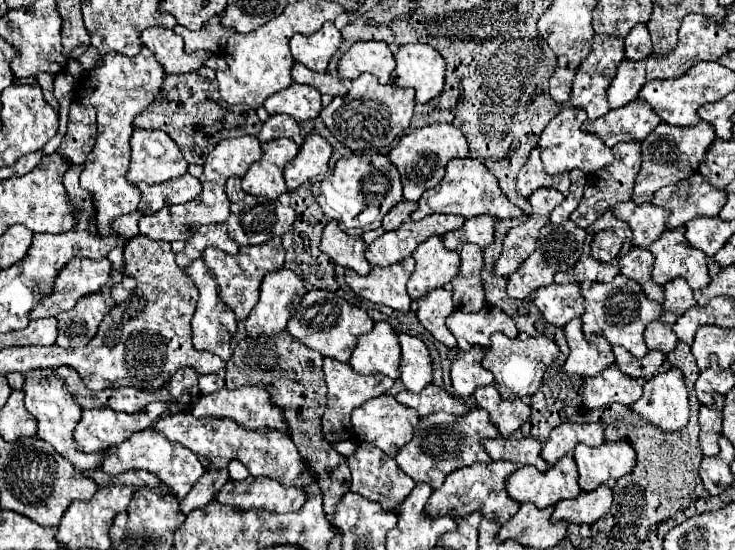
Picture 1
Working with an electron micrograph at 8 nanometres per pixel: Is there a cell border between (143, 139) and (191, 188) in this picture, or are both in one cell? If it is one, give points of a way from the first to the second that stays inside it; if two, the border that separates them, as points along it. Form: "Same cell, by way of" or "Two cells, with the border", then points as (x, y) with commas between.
Two cells, with the border (138, 186), (141, 184), (158, 185), (162, 182), (167, 182), (173, 180), (174, 178), (180, 178), (180, 176), (185, 176), (187, 173)

